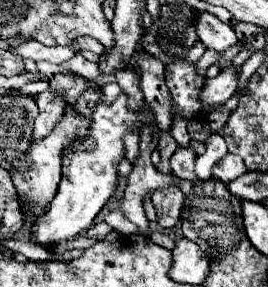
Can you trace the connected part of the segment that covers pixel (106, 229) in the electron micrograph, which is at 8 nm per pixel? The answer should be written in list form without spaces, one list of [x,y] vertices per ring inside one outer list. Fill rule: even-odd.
[[[96,223],[96,225],[92,225],[92,227],[86,231],[86,237],[92,237],[92,239],[100,241],[100,239],[106,237],[106,233],[110,233],[110,231],[112,231],[112,227],[110,227],[108,223]]]

